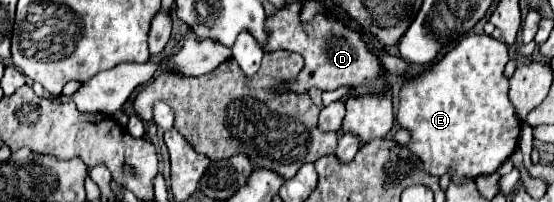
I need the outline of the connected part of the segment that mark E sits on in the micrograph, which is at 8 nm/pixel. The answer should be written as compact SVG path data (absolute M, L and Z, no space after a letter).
M468 35L430 71L402 85L396 121L400 127L412 131L408 149L422 159L430 175L442 177L450 171L452 181L460 181L462 177L474 179L478 175L494 173L512 155L518 145L522 123L508 101L508 81L504 77L504 67L508 61L508 47L502 41L490 35Z

